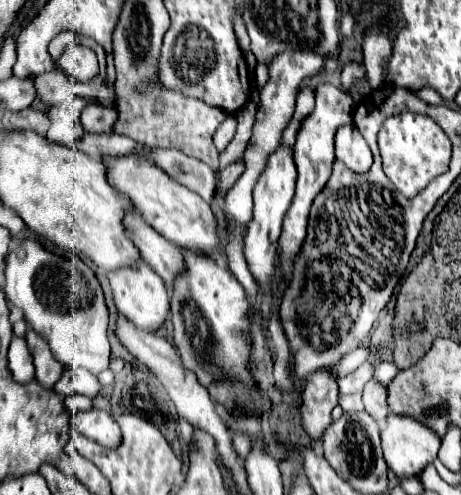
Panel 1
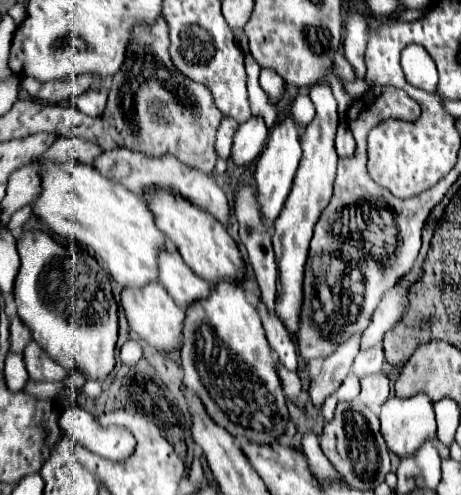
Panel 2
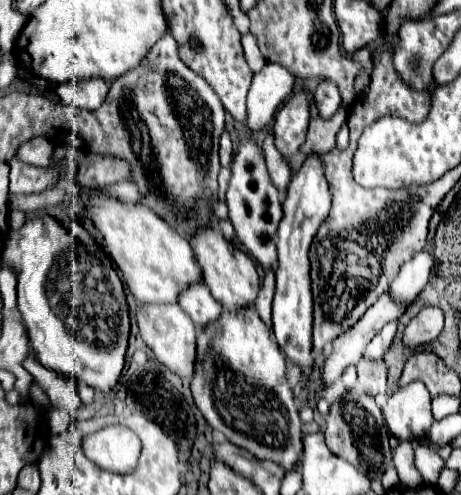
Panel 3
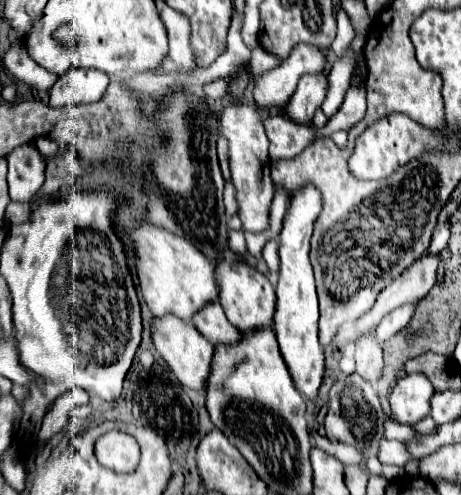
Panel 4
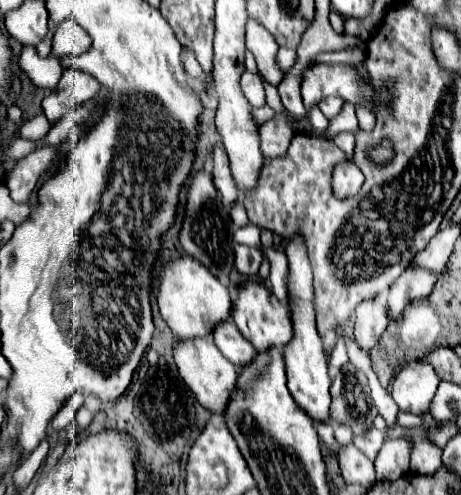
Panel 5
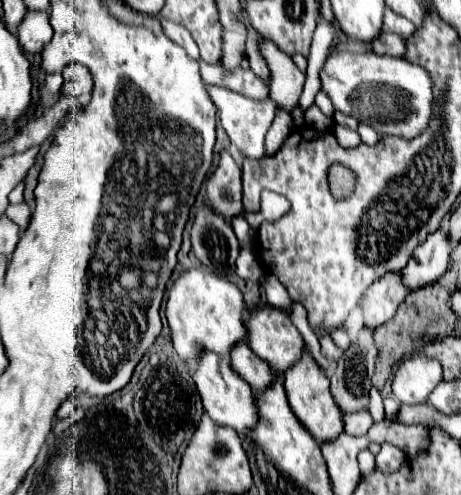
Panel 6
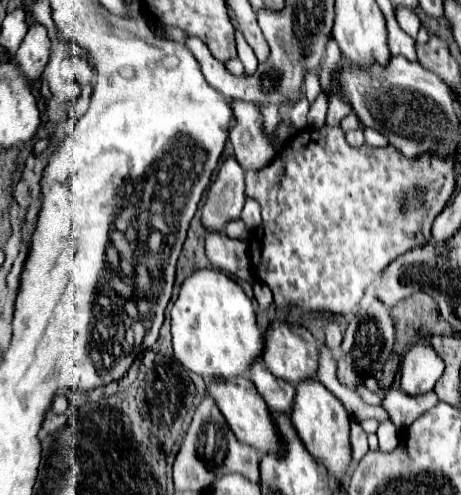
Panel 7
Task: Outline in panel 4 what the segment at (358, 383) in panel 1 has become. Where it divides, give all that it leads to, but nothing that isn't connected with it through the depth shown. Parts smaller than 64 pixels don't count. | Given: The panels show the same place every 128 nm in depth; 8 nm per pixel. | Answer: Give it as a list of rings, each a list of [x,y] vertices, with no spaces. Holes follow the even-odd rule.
[[[414,306],[408,308],[396,308],[392,314],[388,314],[376,328],[376,338],[380,340],[380,344],[384,344],[386,340],[390,340],[394,334],[398,334],[400,330],[404,330],[412,318],[412,312],[414,312]]]

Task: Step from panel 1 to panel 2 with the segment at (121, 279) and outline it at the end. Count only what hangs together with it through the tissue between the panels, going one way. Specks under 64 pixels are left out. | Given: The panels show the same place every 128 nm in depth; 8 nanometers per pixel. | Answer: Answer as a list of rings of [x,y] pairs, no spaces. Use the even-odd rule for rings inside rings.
[[[146,284],[144,288],[124,288],[120,294],[120,304],[130,328],[150,346],[164,352],[172,352],[180,346],[184,310],[176,306],[176,302],[168,296],[168,292],[160,284]]]

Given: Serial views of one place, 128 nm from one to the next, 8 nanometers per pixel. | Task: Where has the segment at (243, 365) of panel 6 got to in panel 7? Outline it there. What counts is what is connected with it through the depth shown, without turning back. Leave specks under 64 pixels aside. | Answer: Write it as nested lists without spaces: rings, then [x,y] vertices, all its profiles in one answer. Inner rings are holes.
[[[256,360],[256,364],[248,370],[248,378],[254,382],[260,396],[264,398],[264,402],[272,412],[288,412],[292,408],[294,386],[270,374],[264,368],[262,360]]]

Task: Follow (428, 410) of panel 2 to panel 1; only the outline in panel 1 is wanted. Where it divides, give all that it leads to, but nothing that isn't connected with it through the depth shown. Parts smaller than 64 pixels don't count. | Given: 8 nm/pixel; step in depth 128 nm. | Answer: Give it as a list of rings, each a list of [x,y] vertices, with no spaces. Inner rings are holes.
[[[390,414],[386,420],[386,426],[382,430],[382,450],[384,450],[384,460],[386,460],[388,468],[398,478],[412,478],[438,458],[440,438],[436,436],[436,432],[432,432],[430,428],[422,426],[420,422],[408,418],[408,416],[392,416]]]

